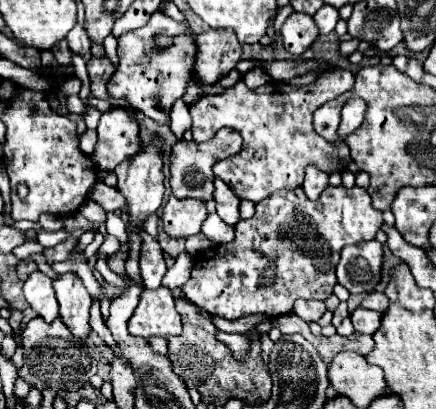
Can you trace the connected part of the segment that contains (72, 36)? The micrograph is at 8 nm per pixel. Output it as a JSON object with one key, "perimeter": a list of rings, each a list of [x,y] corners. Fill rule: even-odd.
{"perimeter":[[[76,24],[76,26],[68,32],[66,40],[68,40],[68,46],[70,46],[70,50],[72,50],[74,54],[80,54],[84,60],[90,60],[90,58],[92,58],[92,54],[90,54],[92,42],[88,40],[88,36],[86,36],[86,32],[84,32],[84,28],[82,28],[80,24]]]}

